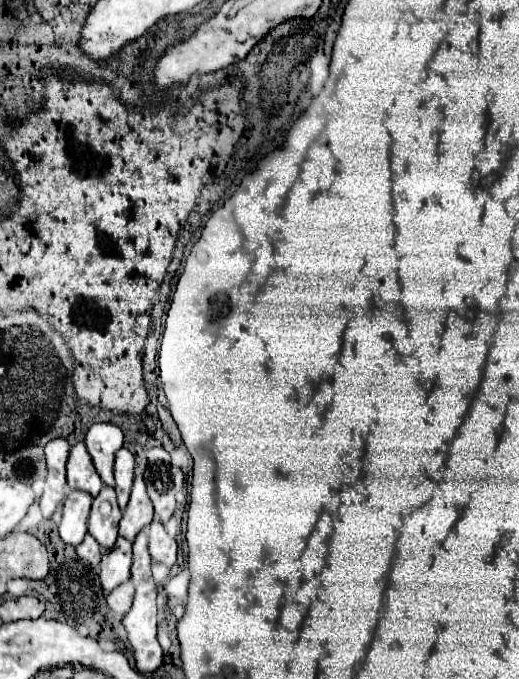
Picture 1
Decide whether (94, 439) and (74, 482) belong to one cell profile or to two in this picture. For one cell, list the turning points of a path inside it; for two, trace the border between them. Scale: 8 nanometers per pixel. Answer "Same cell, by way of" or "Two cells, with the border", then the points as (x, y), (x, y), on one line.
Two cells, with the border (84, 441), (104, 485)

